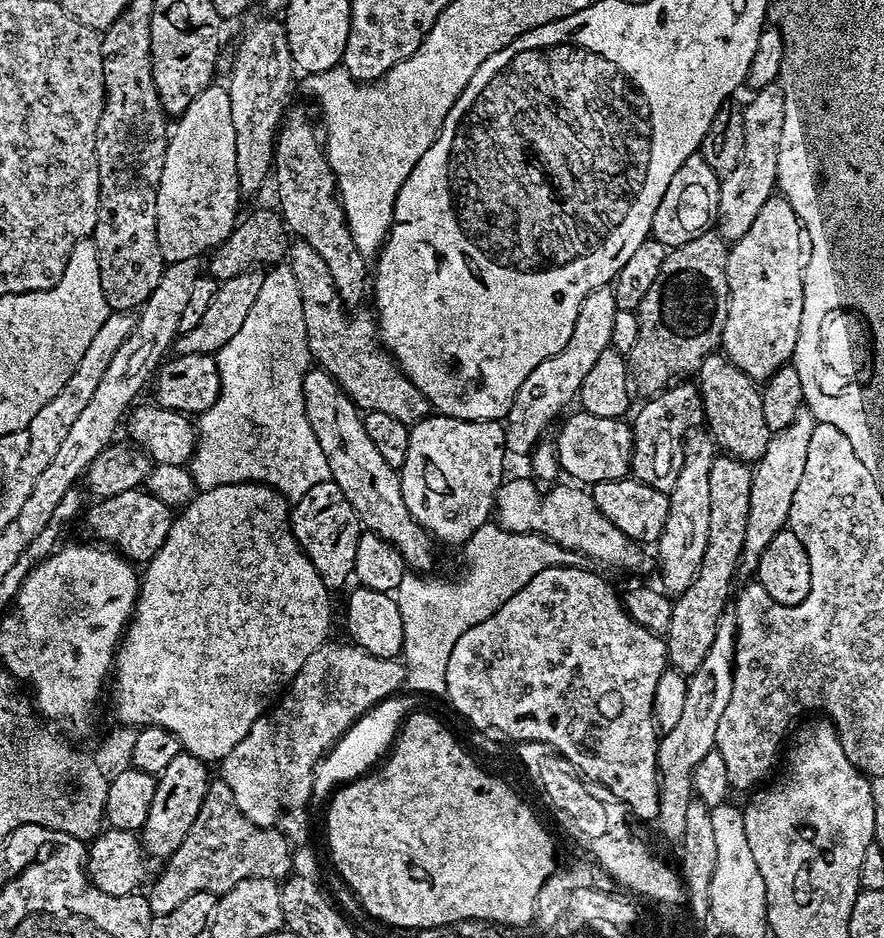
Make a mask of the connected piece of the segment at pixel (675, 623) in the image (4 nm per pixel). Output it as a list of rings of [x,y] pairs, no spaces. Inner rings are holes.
[[[728,454],[717,455],[714,466],[710,468],[710,538],[706,554],[694,582],[673,603],[673,618],[667,631],[669,661],[685,674],[696,672],[710,652],[727,604],[729,607],[732,582],[738,574],[740,555],[746,542],[752,476],[753,469],[745,461]]]

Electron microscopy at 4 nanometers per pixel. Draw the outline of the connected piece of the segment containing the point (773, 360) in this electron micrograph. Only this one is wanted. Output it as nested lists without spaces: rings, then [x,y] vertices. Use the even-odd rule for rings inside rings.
[[[773,194],[758,213],[750,230],[730,244],[726,258],[726,282],[730,286],[726,326],[720,339],[722,351],[751,380],[763,382],[798,352],[800,333],[806,320],[802,316],[804,301],[804,266],[806,263],[806,233],[794,206],[785,196]]]

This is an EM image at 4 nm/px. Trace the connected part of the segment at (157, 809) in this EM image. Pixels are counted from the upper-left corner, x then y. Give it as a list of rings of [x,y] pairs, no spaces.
[[[182,750],[178,758],[173,758],[170,766],[166,766],[164,771],[159,773],[154,806],[150,806],[150,814],[146,814],[146,822],[142,829],[142,842],[151,857],[171,857],[174,850],[182,846],[186,834],[190,834],[190,826],[194,826],[204,799],[208,796],[208,768],[209,765],[205,761]]]

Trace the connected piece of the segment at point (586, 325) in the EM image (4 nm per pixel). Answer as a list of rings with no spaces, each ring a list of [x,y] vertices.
[[[605,286],[591,292],[578,310],[570,342],[566,342],[566,346],[558,350],[558,354],[546,358],[546,362],[538,362],[538,366],[534,366],[534,370],[526,374],[526,382],[522,382],[504,424],[504,446],[509,453],[531,453],[541,443],[543,436],[540,435],[551,426],[552,419],[571,400],[573,403],[577,399],[582,378],[586,378],[602,350],[609,348],[612,343],[616,312],[616,293],[611,287]]]

